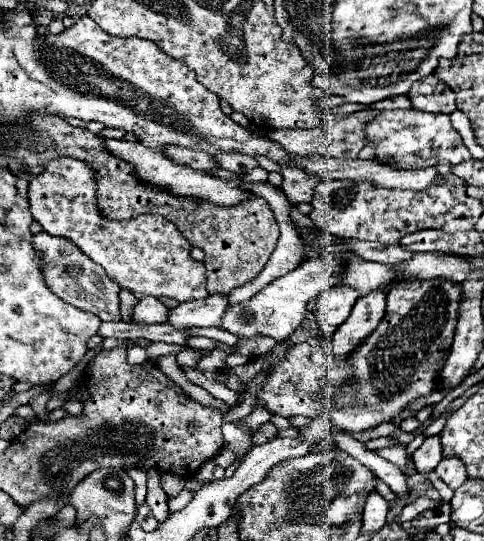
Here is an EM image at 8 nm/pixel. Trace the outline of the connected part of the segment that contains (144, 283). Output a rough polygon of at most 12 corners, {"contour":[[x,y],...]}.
{"contour":[[51,160],[33,218],[143,296],[207,296],[203,262],[155,214],[99,214],[87,162]]}

